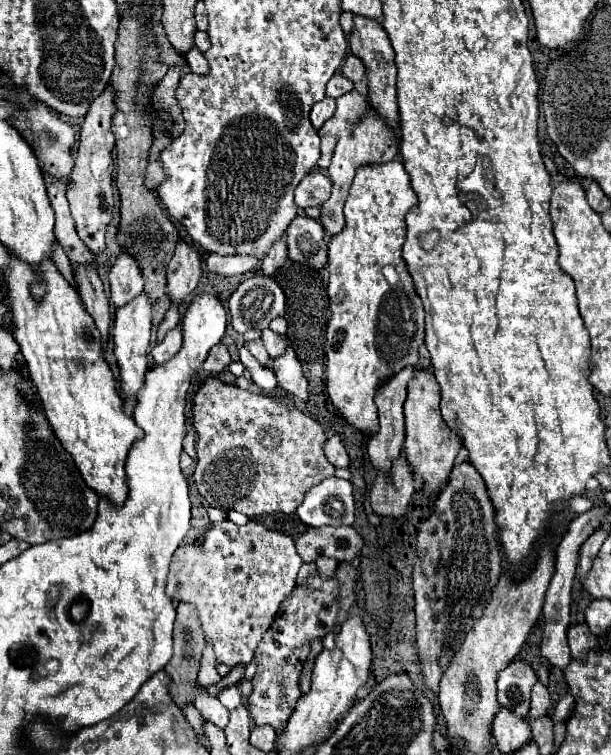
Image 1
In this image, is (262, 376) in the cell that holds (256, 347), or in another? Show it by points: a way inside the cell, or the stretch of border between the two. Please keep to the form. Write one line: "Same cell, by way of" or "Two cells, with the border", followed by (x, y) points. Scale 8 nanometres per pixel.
Two cells, with the border (244, 346), (257, 359), (257, 362), (260, 362), (262, 365), (265, 366), (270, 365)

